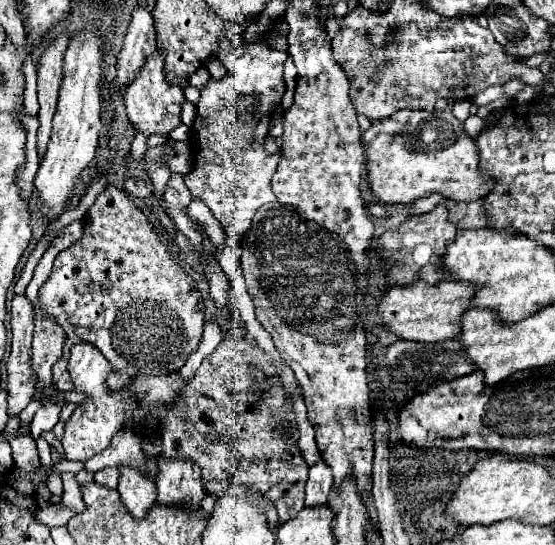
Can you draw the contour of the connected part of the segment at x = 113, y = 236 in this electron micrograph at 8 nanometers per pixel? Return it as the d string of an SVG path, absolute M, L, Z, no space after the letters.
M106 187L88 209L84 225L84 237L56 255L52 275L38 293L42 313L66 331L62 359L52 367L54 385L62 391L74 389L66 371L66 355L70 355L70 347L78 339L94 343L110 359L114 373L108 375L108 383L114 389L126 383L126 375L164 375L166 371L178 371L202 339L204 305L200 293L194 289L194 281L178 267L168 247L158 241L146 215L120 189Z

